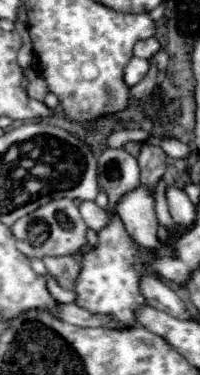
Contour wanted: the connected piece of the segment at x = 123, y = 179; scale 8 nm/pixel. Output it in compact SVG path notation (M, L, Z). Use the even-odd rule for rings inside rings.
M104 149L98 155L98 183L108 193L110 205L140 183L140 169L134 155L126 149Z

